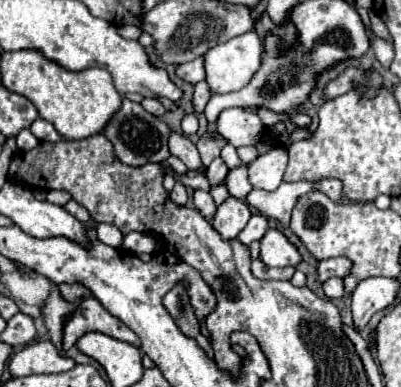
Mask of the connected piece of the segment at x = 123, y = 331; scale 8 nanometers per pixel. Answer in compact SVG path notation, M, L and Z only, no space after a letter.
M85 298L75 308L75 312L65 320L63 324L63 350L71 350L73 344L87 332L103 332L107 336L113 336L117 340L129 342L133 346L139 346L137 334L127 328L117 316L107 312L97 298Z

